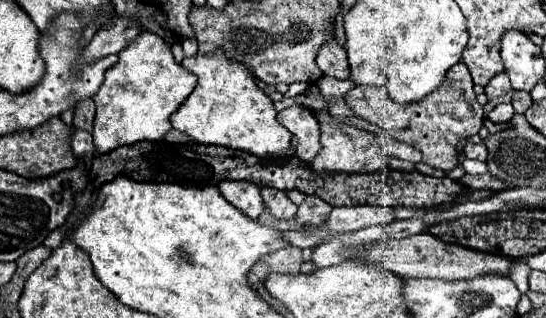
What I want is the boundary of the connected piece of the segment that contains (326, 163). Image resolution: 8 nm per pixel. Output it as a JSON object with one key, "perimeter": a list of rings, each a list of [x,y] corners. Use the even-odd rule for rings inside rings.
{"perimeter":[[[315,113],[321,125],[321,151],[311,163],[313,171],[319,173],[375,173],[381,171],[385,163],[385,151],[375,143],[375,135],[361,131],[353,125],[337,123],[327,115]]]}

